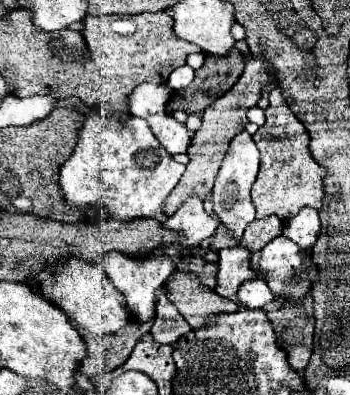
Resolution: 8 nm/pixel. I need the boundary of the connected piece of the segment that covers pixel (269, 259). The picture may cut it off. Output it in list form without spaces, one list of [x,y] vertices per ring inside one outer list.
[[[274,237],[260,257],[260,275],[268,283],[274,295],[300,301],[312,283],[318,279],[310,253],[298,249],[288,237]]]

